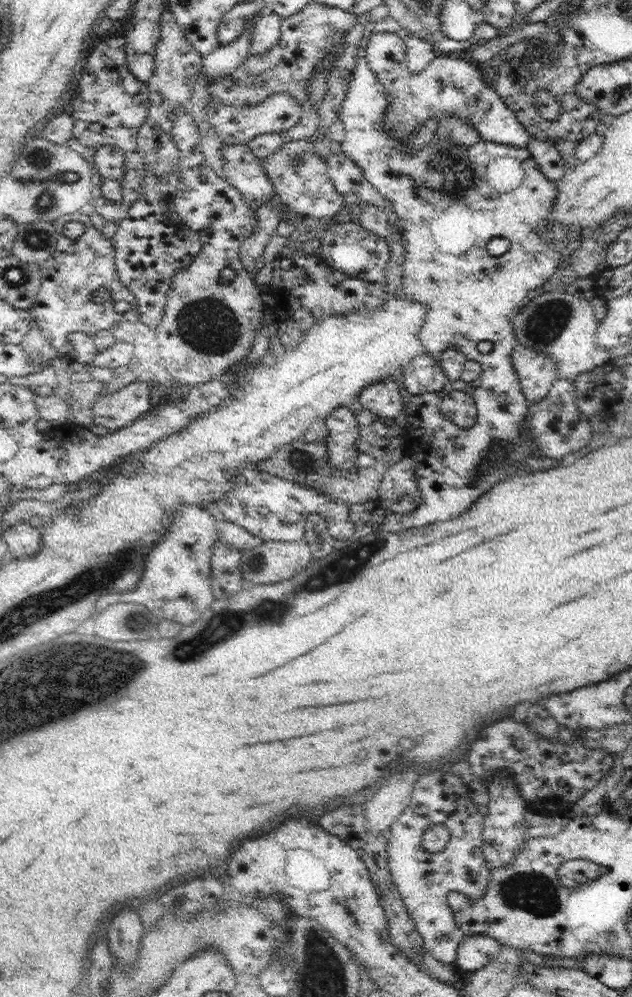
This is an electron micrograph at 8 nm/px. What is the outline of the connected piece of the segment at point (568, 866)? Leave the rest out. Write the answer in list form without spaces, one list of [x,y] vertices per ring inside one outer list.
[[[572,859],[559,865],[557,875],[560,885],[568,890],[602,876],[604,870],[604,867],[590,861],[590,859]]]

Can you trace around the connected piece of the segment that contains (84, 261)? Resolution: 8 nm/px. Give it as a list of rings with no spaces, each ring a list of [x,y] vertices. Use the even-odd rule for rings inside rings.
[[[74,212],[74,214],[68,214],[68,216],[60,216],[60,218],[57,218],[56,220],[52,221],[53,225],[55,226],[56,232],[58,232],[58,246],[54,249],[54,252],[52,252],[52,254],[50,254],[50,256],[48,257],[48,260],[45,260],[42,264],[39,264],[39,271],[42,277],[41,280],[41,285],[37,294],[37,297],[35,298],[35,301],[31,304],[31,307],[29,308],[29,312],[32,315],[32,318],[35,322],[36,325],[36,335],[38,335],[44,342],[54,342],[60,345],[61,342],[61,334],[65,333],[65,332],[84,332],[86,334],[90,334],[95,336],[96,338],[101,338],[102,336],[106,336],[107,334],[113,334],[114,332],[118,331],[118,330],[125,330],[126,328],[129,328],[131,325],[135,325],[136,323],[136,308],[137,308],[137,300],[136,297],[134,297],[134,295],[132,294],[132,290],[130,290],[122,281],[119,280],[119,276],[115,267],[115,262],[116,262],[116,253],[115,253],[115,246],[114,246],[114,242],[113,242],[113,238],[104,238],[104,232],[106,232],[106,230],[98,230],[98,228],[94,228],[94,226],[92,226],[92,222],[90,222],[90,218],[88,218],[88,216],[86,216],[86,214],[80,214],[80,212]],[[68,220],[78,220],[78,222],[84,222],[84,224],[82,224],[82,226],[86,226],[86,228],[84,228],[84,232],[82,232],[82,236],[80,236],[80,238],[76,238],[76,236],[70,236],[70,234],[72,234],[72,232],[74,232],[74,230],[76,230],[76,226],[74,226],[74,228],[72,228],[72,224],[70,224],[70,222],[68,222]]]

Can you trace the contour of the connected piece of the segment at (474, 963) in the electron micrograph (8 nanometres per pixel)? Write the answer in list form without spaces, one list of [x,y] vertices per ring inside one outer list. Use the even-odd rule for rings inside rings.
[[[472,934],[464,936],[457,950],[455,973],[465,976],[496,960],[501,944],[490,936]]]

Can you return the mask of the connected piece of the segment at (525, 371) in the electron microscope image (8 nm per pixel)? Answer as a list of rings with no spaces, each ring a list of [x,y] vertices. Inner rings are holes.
[[[518,343],[512,352],[512,365],[529,404],[542,400],[550,392],[557,373],[556,361],[549,354]]]

